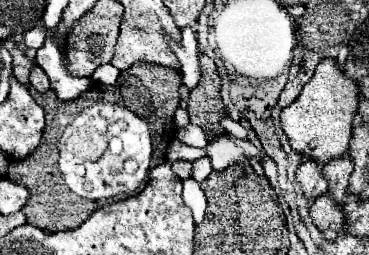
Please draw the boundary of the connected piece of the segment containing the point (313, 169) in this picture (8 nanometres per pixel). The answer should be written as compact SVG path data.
M304 160L296 172L296 180L302 186L302 192L314 200L318 196L322 196L328 190L328 182L322 174L322 166L316 164L314 160Z

